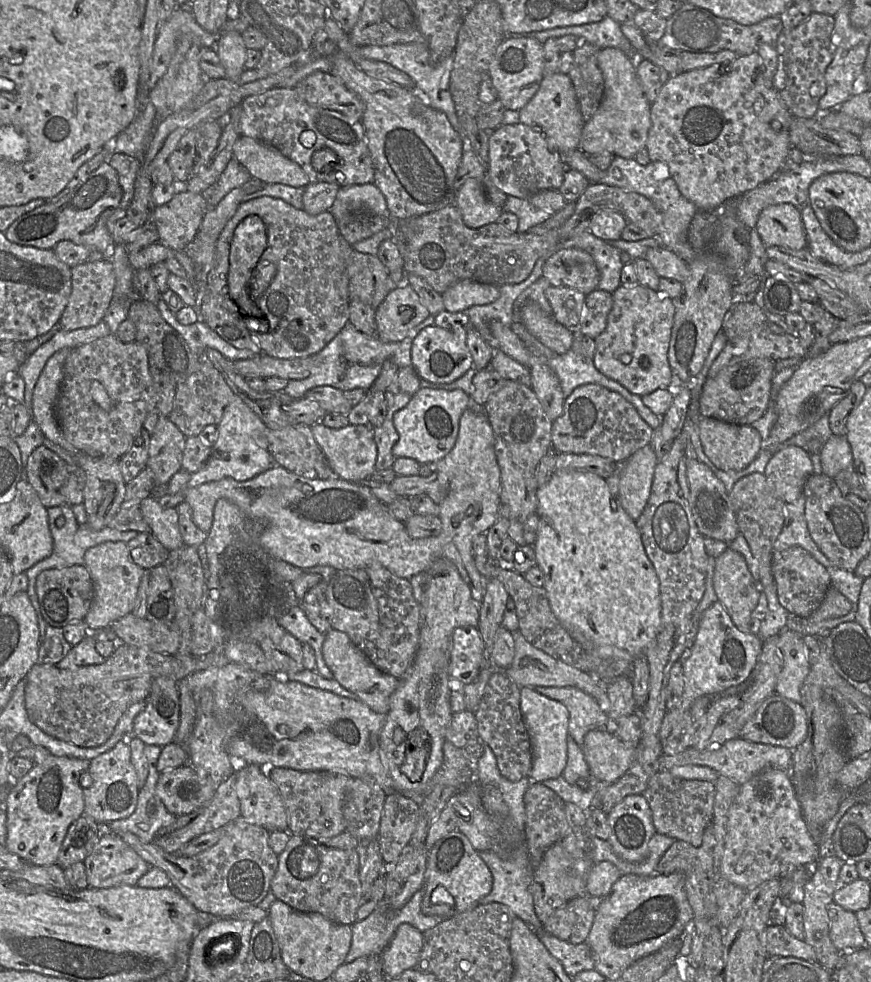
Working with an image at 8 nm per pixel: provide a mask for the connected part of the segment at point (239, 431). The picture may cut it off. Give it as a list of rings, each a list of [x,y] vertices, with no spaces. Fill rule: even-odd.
[[[233,396],[225,408],[217,429],[217,439],[211,445],[210,457],[199,471],[191,475],[189,487],[198,487],[225,477],[246,481],[271,468],[280,466],[268,450],[268,427],[241,397]]]

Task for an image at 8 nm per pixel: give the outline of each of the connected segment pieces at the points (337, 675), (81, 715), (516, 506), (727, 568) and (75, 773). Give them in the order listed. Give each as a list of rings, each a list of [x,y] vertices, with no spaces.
[[[331,629],[325,634],[322,656],[334,679],[342,687],[354,693],[358,700],[366,704],[374,712],[387,714],[390,696],[399,684],[398,678],[381,671],[373,665],[350,640],[349,636],[339,630]]]
[[[228,638],[224,650],[214,651],[204,657],[179,654],[166,655],[144,647],[119,642],[112,655],[102,664],[82,666],[75,669],[59,669],[56,665],[35,663],[25,677],[25,708],[30,721],[45,734],[78,747],[97,747],[110,738],[121,715],[130,705],[144,701],[148,697],[155,679],[170,677],[179,683],[193,673],[212,667],[222,667],[228,663],[246,666],[259,674],[279,674],[266,659],[261,647],[248,639]]]
[[[505,379],[504,385],[491,394],[483,404],[494,432],[494,448],[501,473],[501,504],[509,508],[508,535],[518,546],[526,545],[523,537],[523,527],[528,516],[537,510],[537,467],[541,458],[552,446],[552,420],[546,415],[533,389],[511,379]]]
[[[728,547],[716,558],[713,587],[733,624],[739,631],[749,634],[751,614],[758,604],[761,588],[739,552]]]
[[[51,755],[44,763],[33,768],[11,788],[6,798],[7,839],[5,847],[24,862],[34,866],[56,864],[61,846],[71,824],[84,812],[84,793],[81,786],[82,775],[87,772],[90,760],[57,757]]]

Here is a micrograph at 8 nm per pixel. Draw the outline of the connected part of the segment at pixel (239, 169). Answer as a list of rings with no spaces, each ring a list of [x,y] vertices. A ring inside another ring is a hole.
[[[234,157],[231,158],[217,181],[202,192],[209,207],[215,207],[231,190],[241,188],[252,178],[249,171]]]

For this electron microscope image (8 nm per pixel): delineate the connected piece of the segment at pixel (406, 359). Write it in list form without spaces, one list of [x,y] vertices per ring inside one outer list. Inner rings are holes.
[[[432,315],[411,329],[404,339],[392,343],[385,343],[379,340],[376,335],[362,333],[348,321],[332,341],[320,352],[312,355],[313,368],[311,375],[299,380],[290,379],[283,391],[292,398],[297,399],[303,397],[308,390],[317,386],[332,386],[342,391],[354,388],[367,390],[379,375],[385,360],[391,359],[399,368],[412,365],[412,343],[421,330],[431,325],[435,325],[434,316]]]

